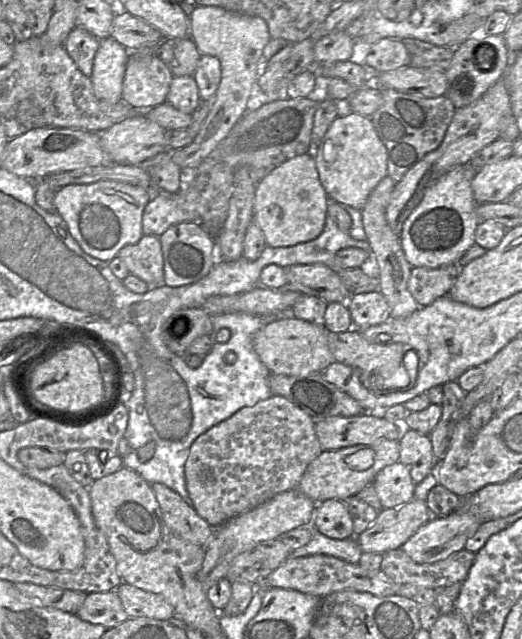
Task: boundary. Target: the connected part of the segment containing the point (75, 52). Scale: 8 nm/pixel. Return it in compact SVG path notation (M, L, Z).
M75 26L64 42L64 47L78 69L87 77L93 72L95 54L100 40L85 29Z

